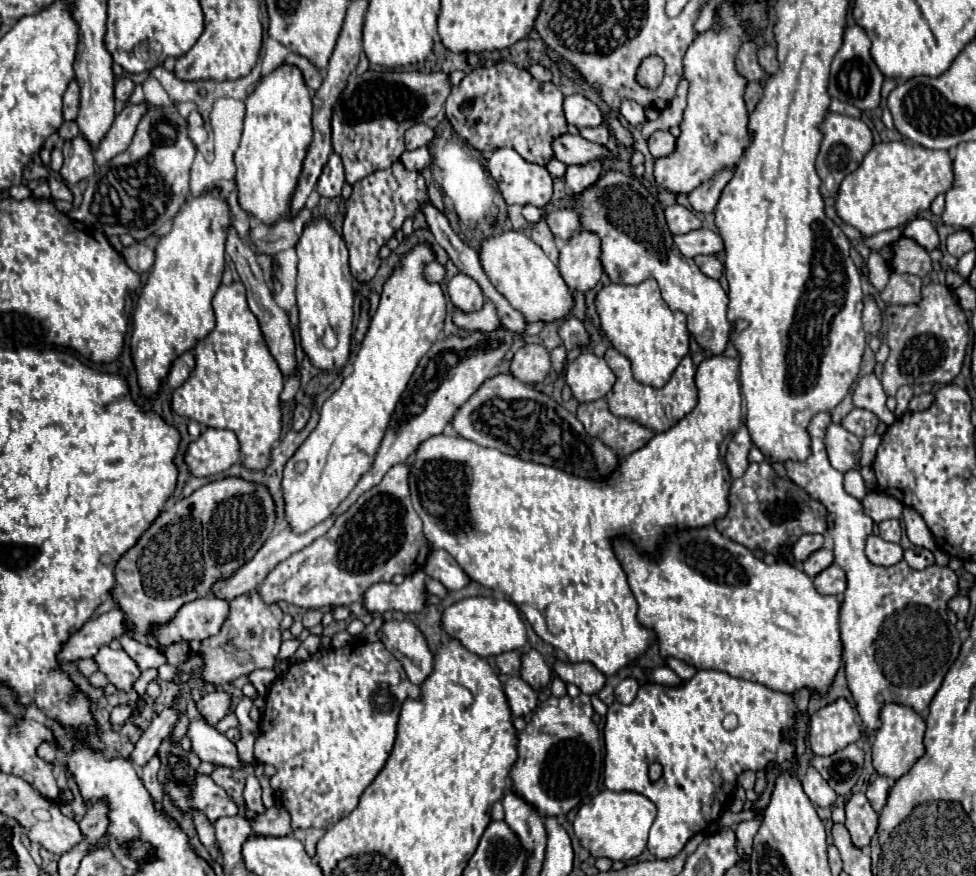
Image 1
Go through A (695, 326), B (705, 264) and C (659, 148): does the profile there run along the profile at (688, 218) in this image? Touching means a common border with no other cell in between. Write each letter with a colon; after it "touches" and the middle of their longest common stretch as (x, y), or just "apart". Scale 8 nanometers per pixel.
A: touches (667, 223)
B: apart
C: apart

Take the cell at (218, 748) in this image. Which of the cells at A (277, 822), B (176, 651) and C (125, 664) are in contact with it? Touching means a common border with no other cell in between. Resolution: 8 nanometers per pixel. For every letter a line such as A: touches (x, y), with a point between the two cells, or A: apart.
A: apart
B: apart
C: apart

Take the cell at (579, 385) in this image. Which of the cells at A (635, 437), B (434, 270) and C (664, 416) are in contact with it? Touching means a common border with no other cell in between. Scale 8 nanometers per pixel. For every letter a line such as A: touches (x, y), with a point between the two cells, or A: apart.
A: touches (591, 401)
B: apart
C: touches (612, 374)

